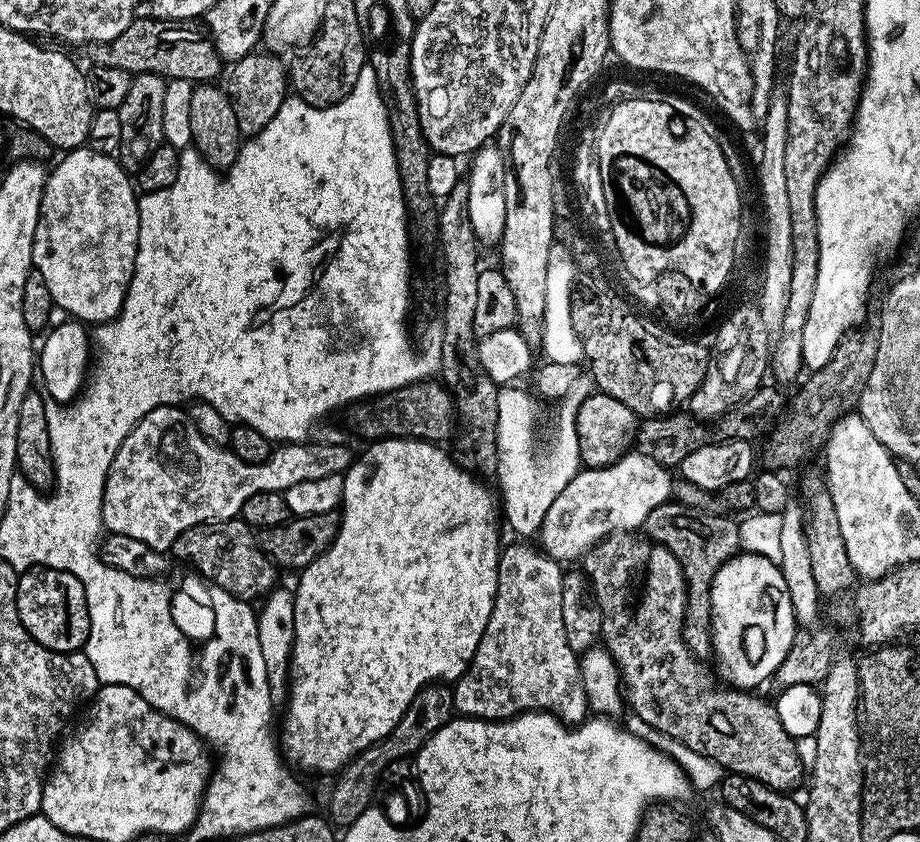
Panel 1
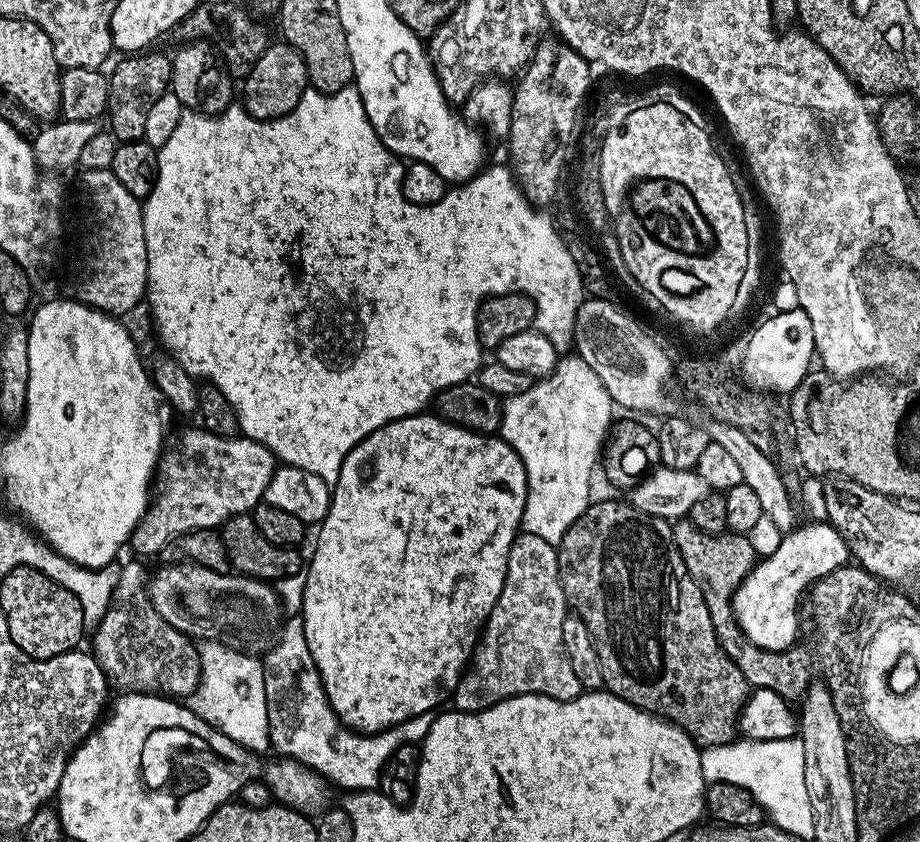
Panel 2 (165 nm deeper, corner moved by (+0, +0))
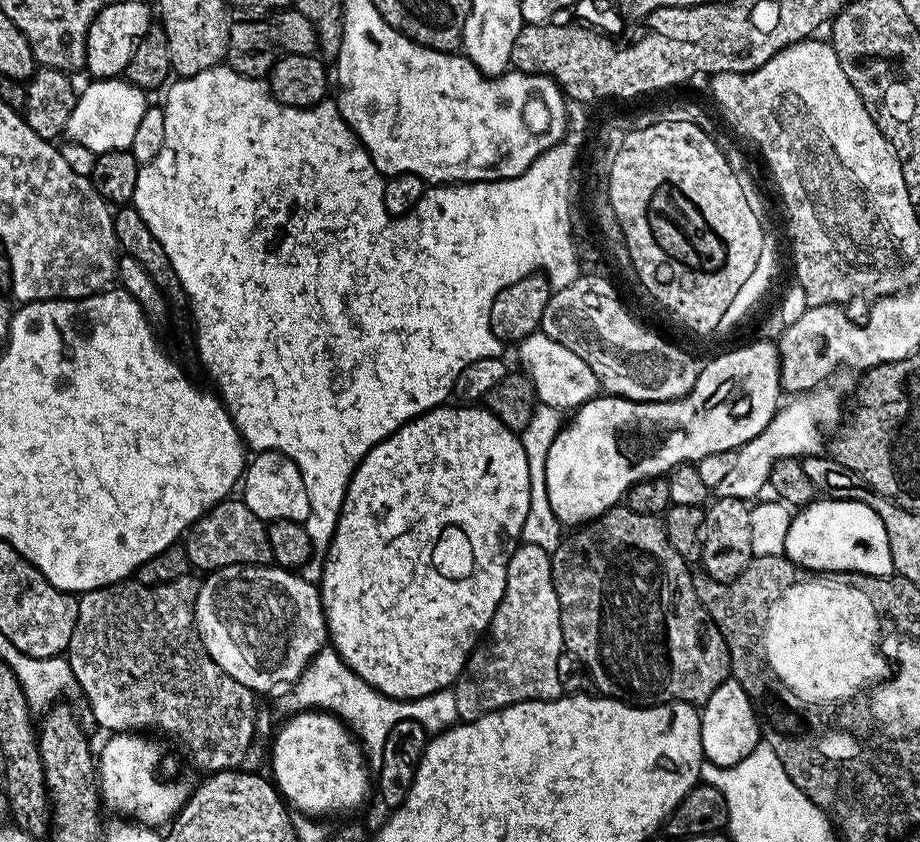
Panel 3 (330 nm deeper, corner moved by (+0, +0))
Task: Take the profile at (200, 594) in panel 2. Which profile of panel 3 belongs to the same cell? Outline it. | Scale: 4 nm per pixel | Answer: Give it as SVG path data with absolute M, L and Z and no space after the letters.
M239 564L207 573L200 580L195 625L210 658L254 694L295 684L328 640L319 587L279 566Z

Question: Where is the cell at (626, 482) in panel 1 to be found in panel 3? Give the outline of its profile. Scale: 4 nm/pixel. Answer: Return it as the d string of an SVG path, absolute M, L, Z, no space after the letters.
M824 382L812 389L811 392L799 393L795 398L783 405L777 411L776 417L750 442L743 444L738 449L738 462L731 468L730 474L718 482L714 489L717 497L742 499L752 502L757 499L763 488L768 484L770 470L777 462L785 458L803 458L806 456L819 456L825 451L826 436L824 431L828 424L833 426L839 423L840 416L840 392L831 388L831 383Z

